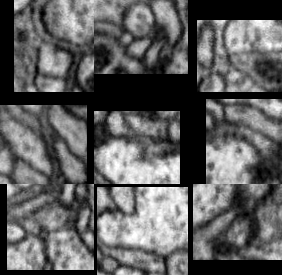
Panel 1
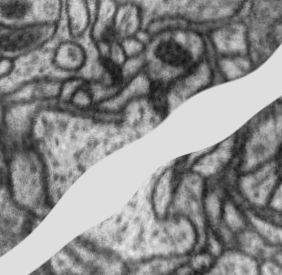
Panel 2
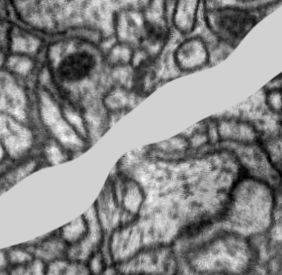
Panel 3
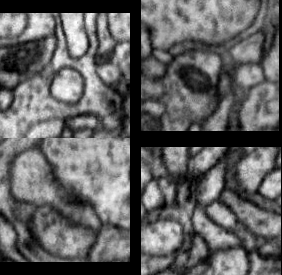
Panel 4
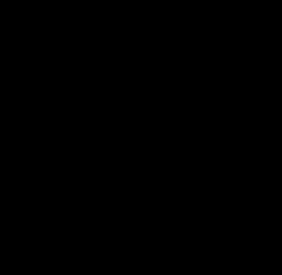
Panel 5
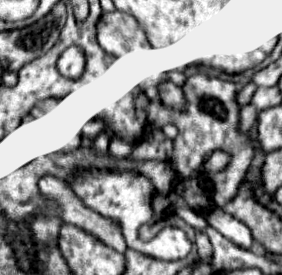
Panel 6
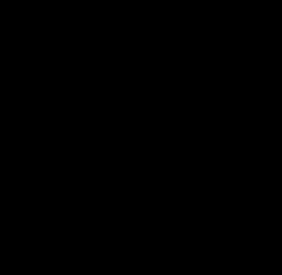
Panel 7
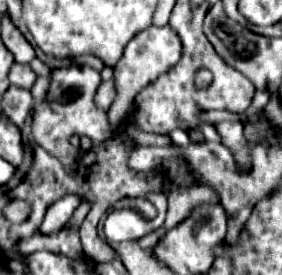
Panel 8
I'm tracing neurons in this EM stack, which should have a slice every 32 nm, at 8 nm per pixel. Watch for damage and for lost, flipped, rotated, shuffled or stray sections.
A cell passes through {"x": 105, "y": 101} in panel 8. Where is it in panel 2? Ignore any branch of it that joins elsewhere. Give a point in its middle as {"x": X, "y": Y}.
{"x": 131, "y": 47}

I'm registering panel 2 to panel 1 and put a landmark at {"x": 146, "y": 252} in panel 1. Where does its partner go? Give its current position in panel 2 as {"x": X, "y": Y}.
{"x": 147, "y": 262}

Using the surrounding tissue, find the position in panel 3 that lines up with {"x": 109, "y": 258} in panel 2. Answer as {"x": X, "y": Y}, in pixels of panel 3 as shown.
{"x": 185, "y": 245}

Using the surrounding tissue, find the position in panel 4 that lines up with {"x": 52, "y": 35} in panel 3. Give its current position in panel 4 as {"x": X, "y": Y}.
{"x": 216, "y": 44}

